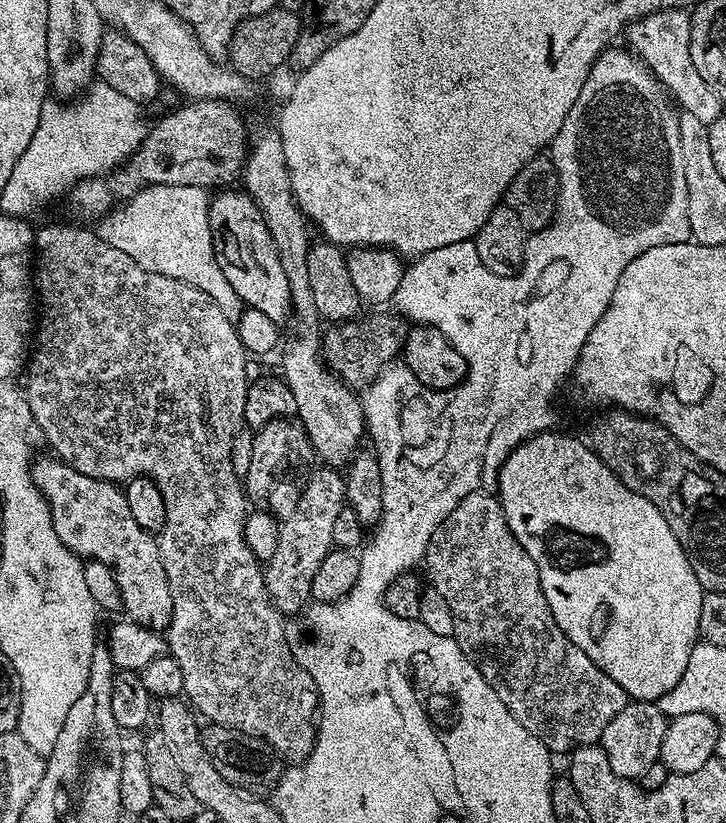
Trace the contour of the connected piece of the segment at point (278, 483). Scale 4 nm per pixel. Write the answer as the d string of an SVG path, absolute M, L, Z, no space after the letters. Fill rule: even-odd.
M292 418L271 420L266 426L255 429L252 445L254 451L250 457L250 470L242 478L247 499L251 503L253 500L256 506L263 506L273 517L289 516L300 497L300 488L292 481L292 471L307 456L313 455L304 425Z

